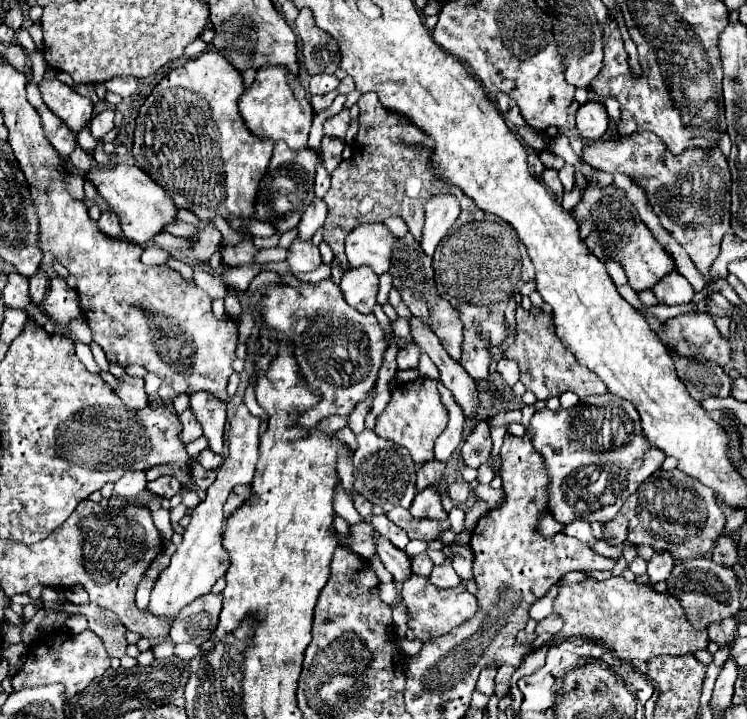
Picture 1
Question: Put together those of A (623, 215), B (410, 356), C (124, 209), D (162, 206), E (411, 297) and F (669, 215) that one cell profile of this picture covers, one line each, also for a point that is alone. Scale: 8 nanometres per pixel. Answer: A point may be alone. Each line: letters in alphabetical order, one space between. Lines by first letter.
A
B
C D
E
F

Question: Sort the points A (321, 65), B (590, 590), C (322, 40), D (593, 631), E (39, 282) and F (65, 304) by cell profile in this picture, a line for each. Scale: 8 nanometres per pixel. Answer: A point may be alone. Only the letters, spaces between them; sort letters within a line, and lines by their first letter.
A C
B D
E
F

